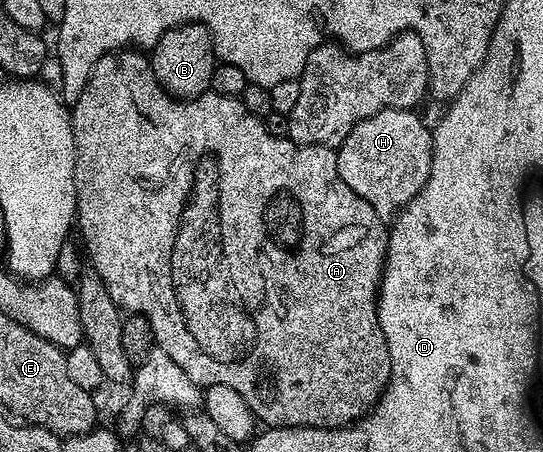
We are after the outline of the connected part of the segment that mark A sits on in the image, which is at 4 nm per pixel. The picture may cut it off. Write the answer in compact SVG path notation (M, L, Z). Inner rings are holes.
M126 47L120 51L108 53L105 57L100 57L95 63L93 74L89 76L87 87L79 95L79 99L72 102L71 116L73 118L73 134L75 135L75 147L77 148L77 158L75 159L75 187L77 188L77 215L75 218L76 228L81 228L80 240L83 242L84 252L89 252L87 261L91 264L92 272L99 274L111 299L122 310L130 314L142 313L151 323L151 331L155 331L157 340L156 348L167 351L183 371L187 371L189 378L199 386L208 387L210 385L222 385L223 387L235 387L243 399L251 407L253 416L265 427L276 427L279 429L298 429L307 427L308 429L343 429L352 426L354 421L361 420L370 409L376 405L378 399L385 394L385 388L391 375L391 355L387 347L387 339L383 335L383 327L379 327L379 315L377 314L377 291L381 288L381 272L385 269L385 252L389 246L389 229L383 218L367 203L367 199L359 199L347 183L339 175L337 166L337 154L328 145L297 145L294 141L286 137L276 137L271 135L265 125L264 120L251 111L241 102L240 97L228 97L219 95L212 91L200 93L197 97L188 99L178 99L170 97L169 92L163 88L153 77L153 68L149 66L149 57L144 52L133 47Z

